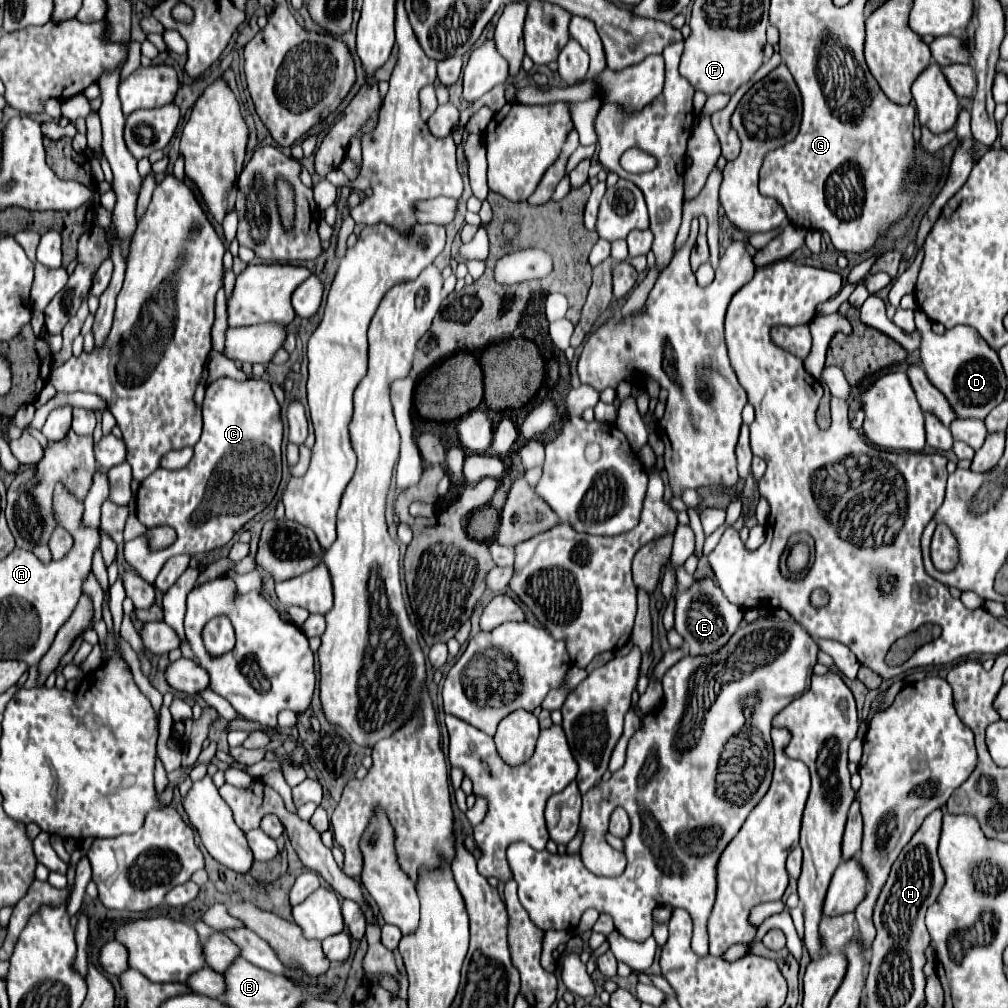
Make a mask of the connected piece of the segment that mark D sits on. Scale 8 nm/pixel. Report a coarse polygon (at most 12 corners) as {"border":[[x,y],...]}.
{"border":[[914,312],[921,363],[959,417],[1007,393],[995,349],[971,327],[943,335]]}

